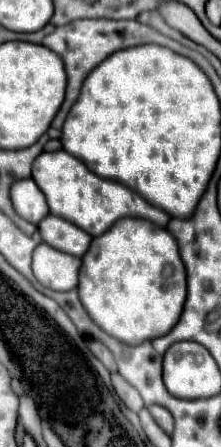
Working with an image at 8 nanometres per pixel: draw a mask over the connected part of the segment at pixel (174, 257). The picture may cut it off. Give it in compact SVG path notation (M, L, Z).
M119 219L109 231L99 235L99 239L93 239L89 251L83 257L77 289L91 319L115 339L127 345L139 345L143 341L167 335L179 321L187 299L187 275L175 237L167 229L157 227L147 219Z

